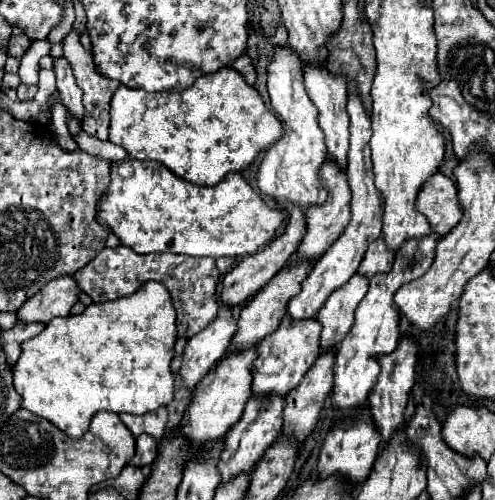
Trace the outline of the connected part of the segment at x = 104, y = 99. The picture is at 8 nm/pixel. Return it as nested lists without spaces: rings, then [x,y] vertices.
[[[72,28],[64,40],[64,58],[68,60],[68,64],[72,66],[74,70],[74,78],[76,78],[76,84],[82,88],[84,92],[84,106],[86,106],[86,114],[84,114],[84,120],[82,120],[82,130],[88,132],[90,136],[96,136],[98,140],[108,140],[108,126],[110,126],[110,98],[114,94],[114,90],[120,86],[120,82],[116,80],[110,80],[106,76],[100,76],[96,70],[94,70],[94,60],[92,60],[92,52],[86,50],[82,44],[80,44],[80,32],[76,28]]]

